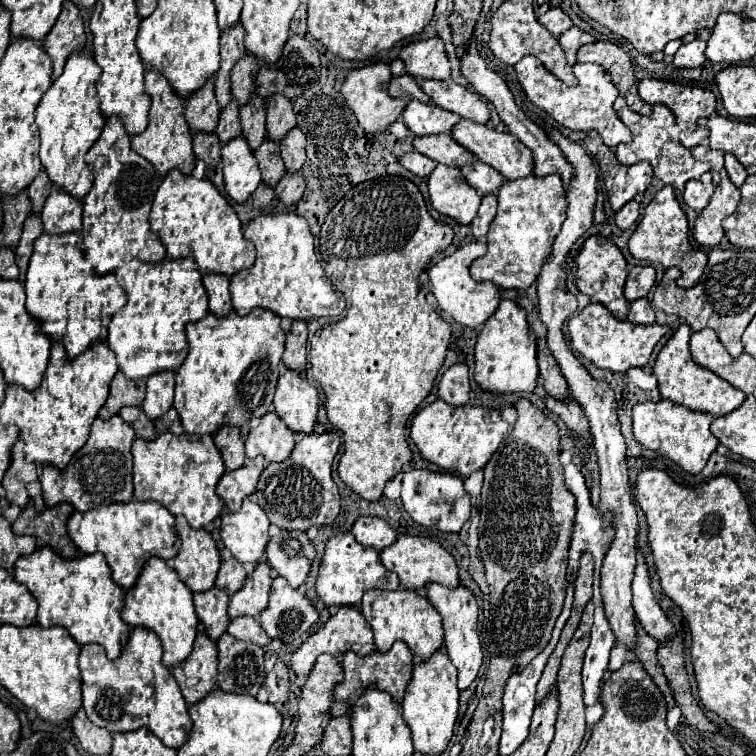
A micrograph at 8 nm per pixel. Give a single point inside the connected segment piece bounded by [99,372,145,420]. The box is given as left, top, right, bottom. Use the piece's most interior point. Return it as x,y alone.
124,392

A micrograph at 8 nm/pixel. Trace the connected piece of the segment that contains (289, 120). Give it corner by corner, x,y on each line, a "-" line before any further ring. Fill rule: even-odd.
271,96
267,102
267,138
281,142
291,128
295,128
293,104
285,96

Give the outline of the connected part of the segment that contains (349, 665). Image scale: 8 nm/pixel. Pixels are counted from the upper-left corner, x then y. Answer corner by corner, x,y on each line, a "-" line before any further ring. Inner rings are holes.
401,640
395,642
393,648
385,654
381,654
377,650
371,652
371,656
347,654
347,656
343,656
341,662
343,662
343,670
345,670
345,680
343,680
343,684
339,684
339,688
335,688
333,696
337,702
347,704
347,716
351,714
351,708
359,700
359,696
363,696
363,692
367,692
367,690
383,690
383,692
391,694
391,698
397,704
405,698
407,684
411,682
411,672
413,672
413,656
411,656
411,650

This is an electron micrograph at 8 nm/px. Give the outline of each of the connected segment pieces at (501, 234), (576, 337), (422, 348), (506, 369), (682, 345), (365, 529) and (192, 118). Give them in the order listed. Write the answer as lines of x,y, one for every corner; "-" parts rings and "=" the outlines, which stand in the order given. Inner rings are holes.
527,176
505,182
497,192
497,216
487,234
487,254
471,264
471,276
479,282
493,282
497,288
527,290
547,260
547,244
555,238
563,224
567,200
563,180
559,176
=
591,302
587,304
581,314
573,316
569,320
569,334
573,348
583,354
587,360
591,360
599,368
607,368
611,372
627,372
633,366
645,366
651,358
651,352
655,344
661,340
661,336
669,330
669,326
639,326
631,324
627,320
617,320
603,304
=
385,176
385,178
379,178
379,180
367,180
363,184
357,184
355,188
351,188
351,192
347,192
347,196
343,196
343,200
339,200
335,204
335,208
331,208
325,224
323,224
323,230
321,230
321,262
323,262
323,270
327,274
327,278
333,282
333,286
337,290
343,292
345,300
347,300
347,314
345,318
341,318
339,322
333,322
333,324
327,324
323,326
321,330
317,330
313,334
313,338
309,340
309,350
307,350
307,358
309,358
309,364
311,364
311,374
313,378
321,384
325,396
327,396
327,416
329,416
329,422
333,424
333,428
341,430
343,432
343,448
345,448
345,454
341,456
341,462
339,462
339,476
341,480
353,490
357,492
363,500
367,502
377,502
381,496
383,496
383,488
385,484
397,476
403,468
403,464
407,464
411,460
411,450
407,446
407,440
405,440
405,432
407,432
407,422
411,418
411,414
417,410
417,406
429,396
431,388
433,388
433,382
437,378
437,372
439,368
443,366
445,362
445,352
447,352
447,346
449,346
449,338
451,338
451,326
435,312
435,300
433,296
429,294
429,286
427,286
427,268
443,256
445,248
451,244
453,240
453,230
447,226
447,224
441,224
437,220
431,218
431,214
427,212
427,206
425,206
425,200
419,192
419,188
405,180
405,178
399,178
399,176
=
503,300
477,336
475,382
487,392
513,394
513,392
533,392
537,376
539,368
535,356
535,336
527,326
525,310
513,300
=
681,324
675,330
675,334
669,338
669,342
657,354
653,374
657,376
661,398
671,400
671,402
681,404
681,406
691,408
691,410
707,412
711,416
723,416
723,414
733,412
735,408
739,408
743,404
745,394
741,390
735,390
723,378
711,374
711,370
701,368
693,362
691,352
689,352
689,336
691,336
691,328
687,324
=
373,516
357,518
351,532
359,540
359,544
375,548
377,552
381,552
383,548
391,546
397,540
395,530
383,518
373,518
=
213,78
197,90
185,104
185,120
195,132
215,132
219,122
219,106
215,100
215,82

